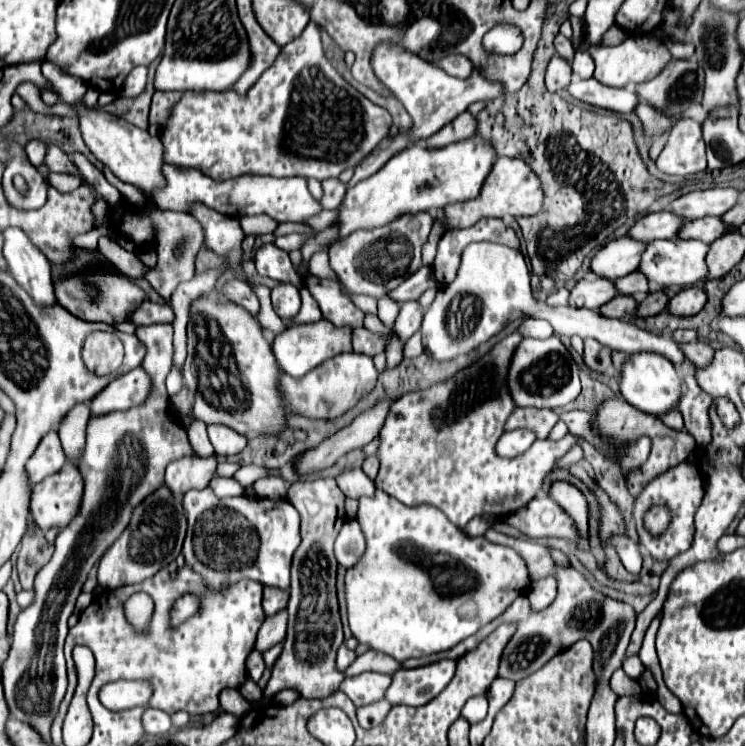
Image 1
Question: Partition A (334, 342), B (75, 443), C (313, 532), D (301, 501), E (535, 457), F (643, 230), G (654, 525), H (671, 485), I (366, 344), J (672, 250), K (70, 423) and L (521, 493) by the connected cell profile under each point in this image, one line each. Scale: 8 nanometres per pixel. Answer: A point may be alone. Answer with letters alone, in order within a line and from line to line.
A
B K
C D
E L
F
G
H
I
J

